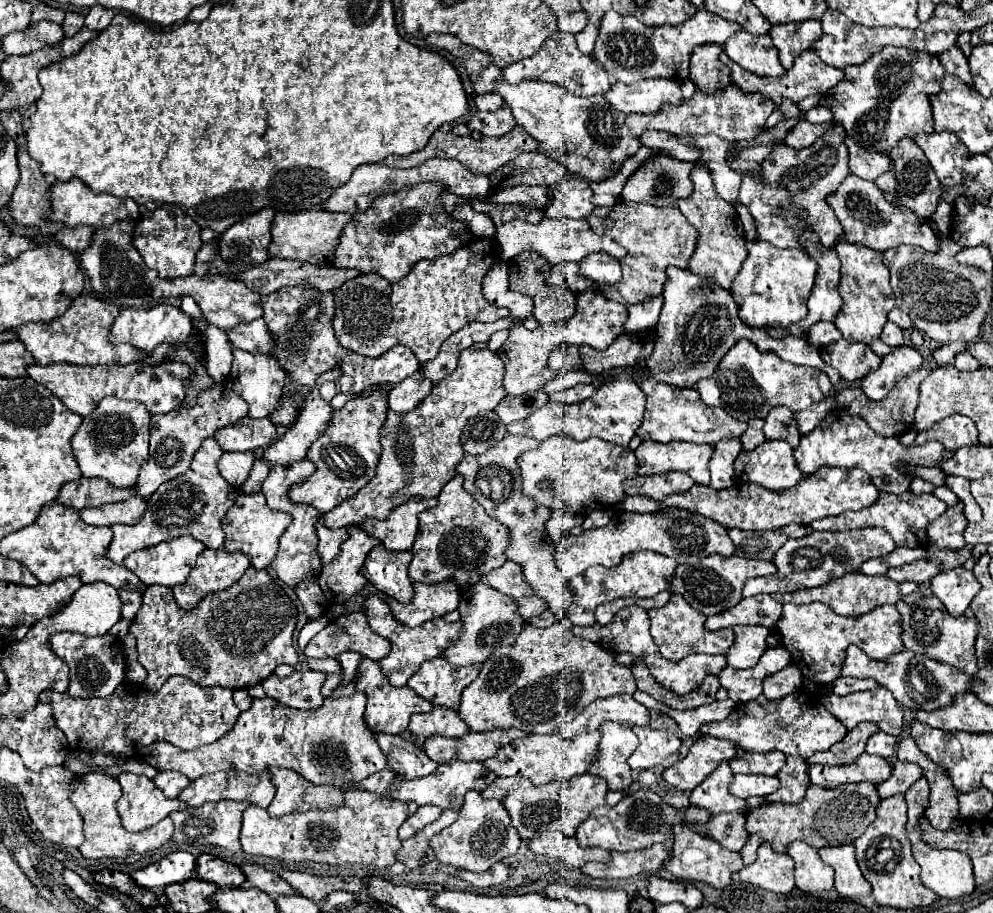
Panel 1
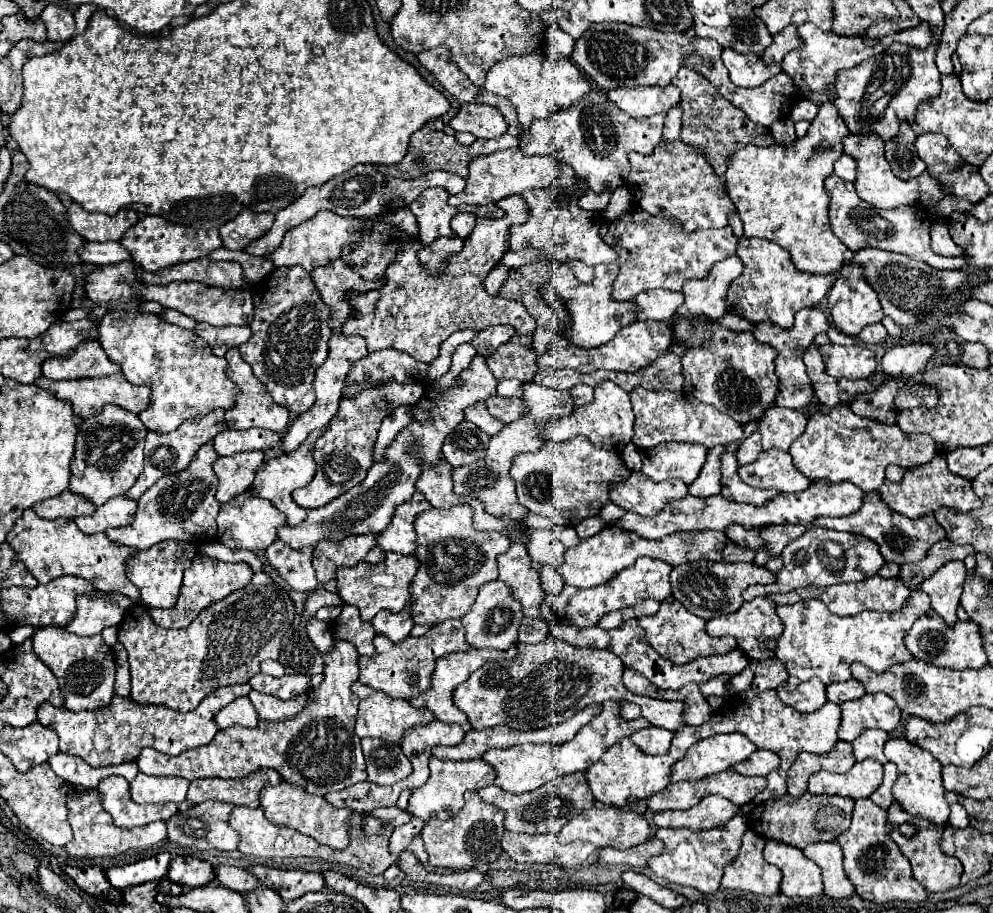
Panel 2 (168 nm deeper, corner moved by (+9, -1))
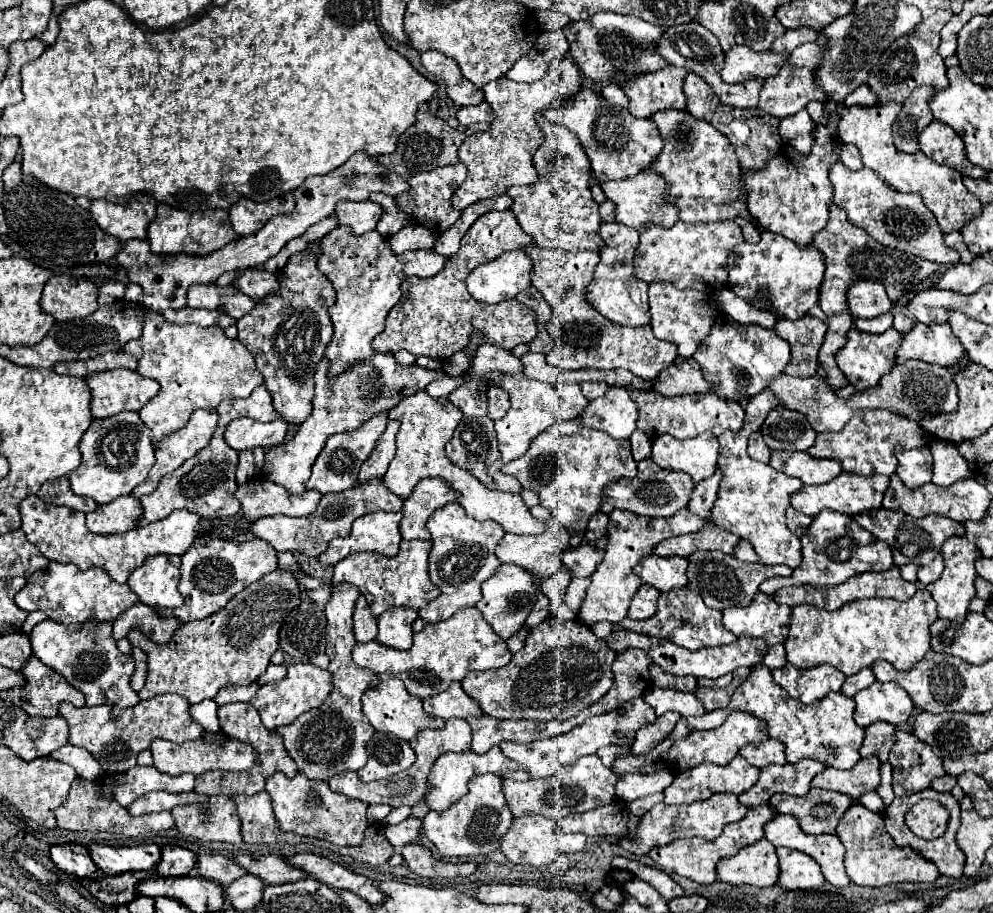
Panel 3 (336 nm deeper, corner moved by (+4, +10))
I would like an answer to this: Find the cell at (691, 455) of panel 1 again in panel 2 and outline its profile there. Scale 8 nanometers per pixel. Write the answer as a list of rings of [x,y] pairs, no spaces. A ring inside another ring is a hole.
[[[660,443],[658,447],[640,451],[642,455],[642,473],[648,475],[652,481],[666,481],[670,477],[682,479],[690,485],[704,461],[706,461],[706,447],[690,445],[690,443]]]

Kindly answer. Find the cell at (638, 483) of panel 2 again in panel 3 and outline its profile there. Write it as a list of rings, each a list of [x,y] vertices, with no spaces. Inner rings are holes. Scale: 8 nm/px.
[[[653,460],[639,462],[639,474],[633,480],[617,480],[605,488],[603,500],[617,510],[629,510],[647,518],[669,518],[689,506],[693,482],[683,472],[669,472],[659,468]]]

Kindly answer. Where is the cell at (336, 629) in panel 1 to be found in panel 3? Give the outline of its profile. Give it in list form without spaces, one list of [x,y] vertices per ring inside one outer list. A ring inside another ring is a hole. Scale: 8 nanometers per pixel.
[[[363,596],[357,598],[353,612],[353,634],[357,642],[371,642],[377,636],[377,618],[371,614]]]

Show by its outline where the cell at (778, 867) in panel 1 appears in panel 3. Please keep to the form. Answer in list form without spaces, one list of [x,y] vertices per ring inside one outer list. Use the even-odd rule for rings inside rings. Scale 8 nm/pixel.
[[[765,838],[757,844],[741,848],[731,858],[721,858],[717,862],[717,878],[735,886],[749,884],[757,888],[767,888],[777,882],[777,852]]]

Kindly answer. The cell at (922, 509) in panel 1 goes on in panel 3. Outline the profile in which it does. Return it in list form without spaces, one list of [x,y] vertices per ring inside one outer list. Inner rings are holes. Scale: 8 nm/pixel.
[[[873,510],[873,512],[863,512],[861,516],[855,516],[857,524],[863,526],[865,530],[869,530],[871,534],[875,534],[879,540],[885,540],[893,552],[893,562],[897,566],[903,564],[915,564],[915,566],[927,566],[933,562],[933,558],[941,552],[941,546],[947,538],[951,536],[965,536],[965,528],[963,524],[951,520],[951,518],[943,518],[937,514],[931,514],[927,518],[913,518],[907,516],[903,512],[893,512],[893,510]]]

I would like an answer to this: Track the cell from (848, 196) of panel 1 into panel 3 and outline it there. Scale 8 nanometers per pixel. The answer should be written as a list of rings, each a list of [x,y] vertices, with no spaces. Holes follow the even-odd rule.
[[[837,160],[831,166],[829,180],[835,190],[833,202],[837,202],[841,208],[847,210],[847,218],[853,226],[865,230],[879,244],[897,248],[901,252],[907,252],[917,258],[931,260],[931,262],[937,262],[943,266],[959,262],[957,252],[953,248],[945,246],[939,224],[937,224],[935,216],[931,214],[931,210],[923,204],[921,196],[891,190],[881,178],[877,178],[877,174],[873,170],[869,170],[869,168],[849,170],[841,160]]]

